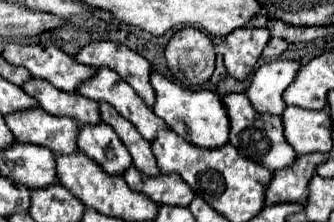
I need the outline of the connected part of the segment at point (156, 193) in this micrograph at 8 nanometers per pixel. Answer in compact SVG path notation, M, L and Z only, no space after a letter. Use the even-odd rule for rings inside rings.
M134 166L124 172L124 180L132 190L144 192L156 204L172 204L172 206L188 206L194 198L194 192L188 184L182 182L178 174L158 174L144 176Z

